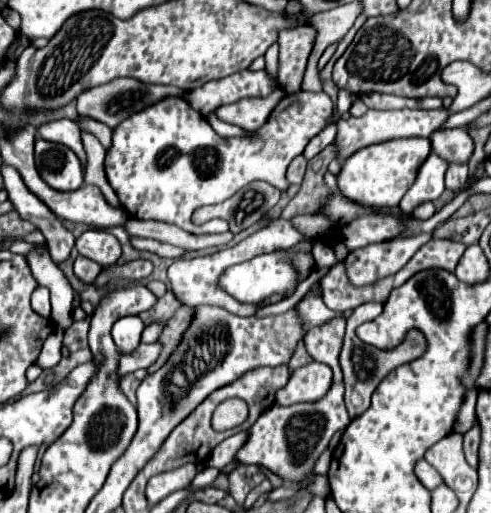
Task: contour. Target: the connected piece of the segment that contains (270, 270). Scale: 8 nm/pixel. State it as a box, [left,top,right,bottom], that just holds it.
[219,238,313,304]

